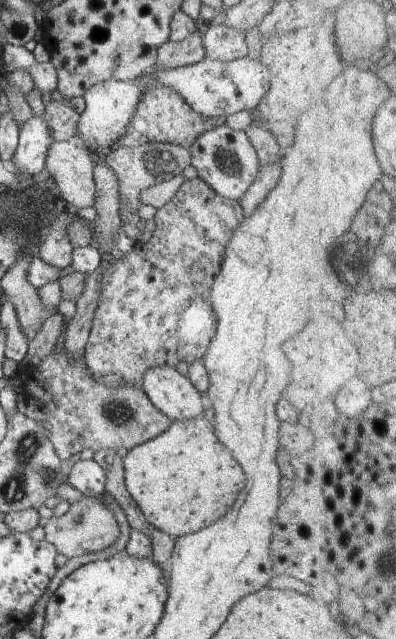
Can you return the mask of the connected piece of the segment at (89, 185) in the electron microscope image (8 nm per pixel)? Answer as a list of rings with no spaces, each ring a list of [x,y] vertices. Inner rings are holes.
[[[55,141],[46,158],[46,169],[60,186],[71,210],[94,205],[94,166],[91,150],[67,141]]]

